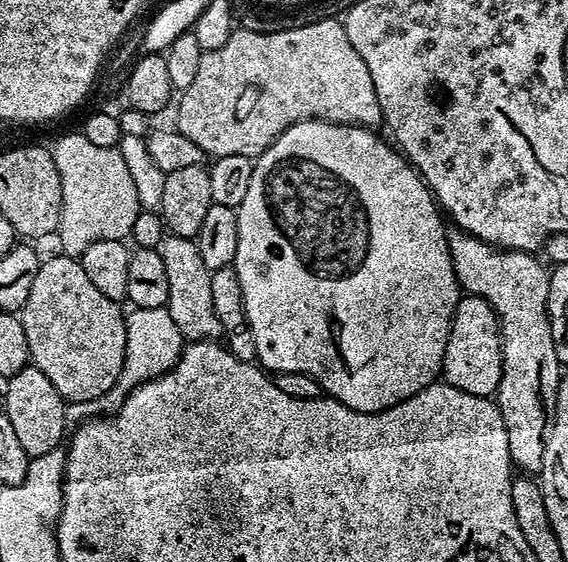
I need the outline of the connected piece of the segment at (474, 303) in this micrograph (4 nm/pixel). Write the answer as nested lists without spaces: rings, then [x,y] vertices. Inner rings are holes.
[[[474,294],[458,297],[441,365],[444,381],[471,396],[487,398],[496,395],[502,372],[501,325],[497,322],[493,306]]]

